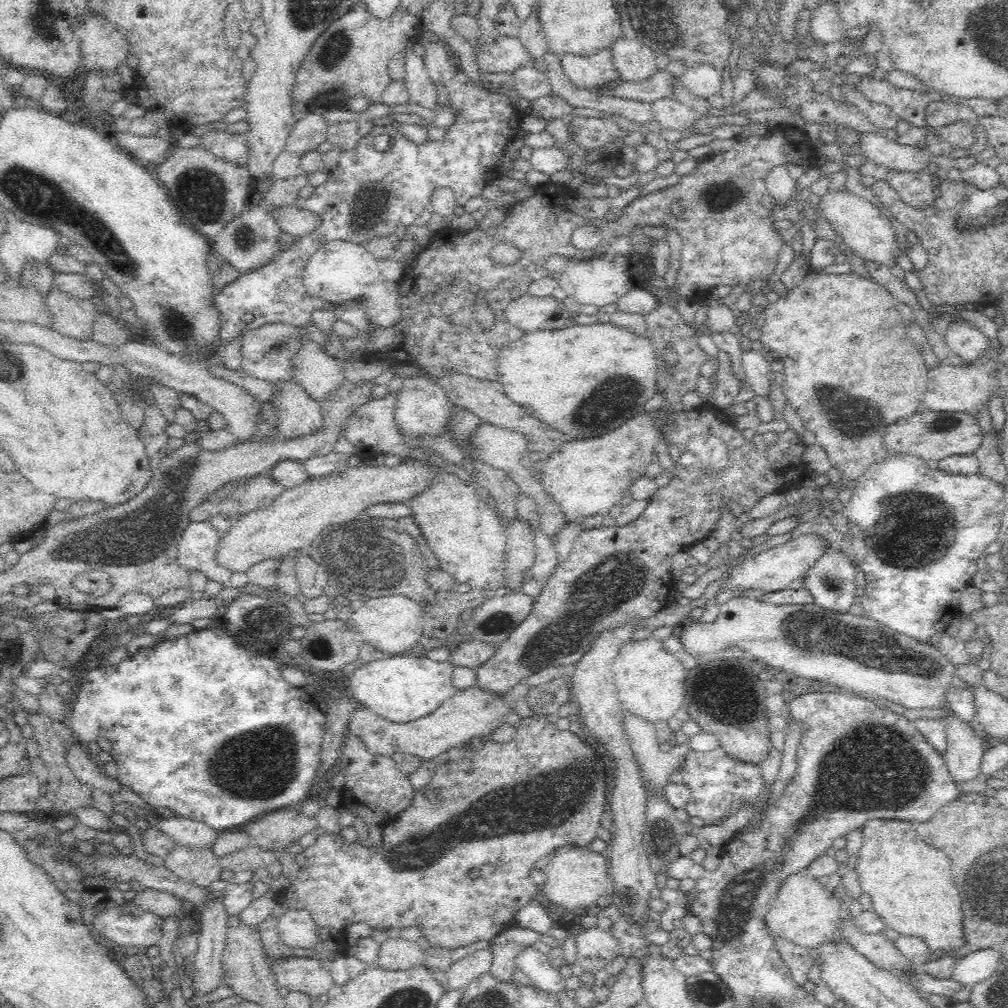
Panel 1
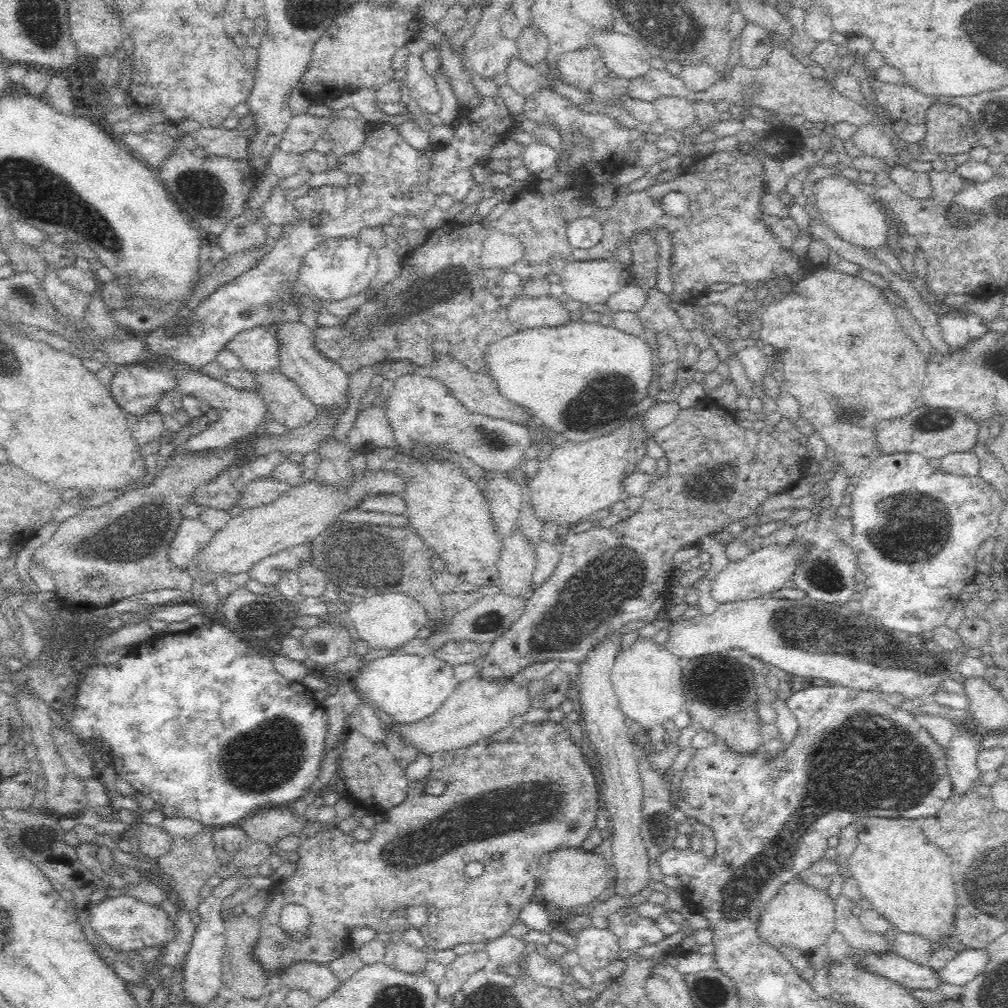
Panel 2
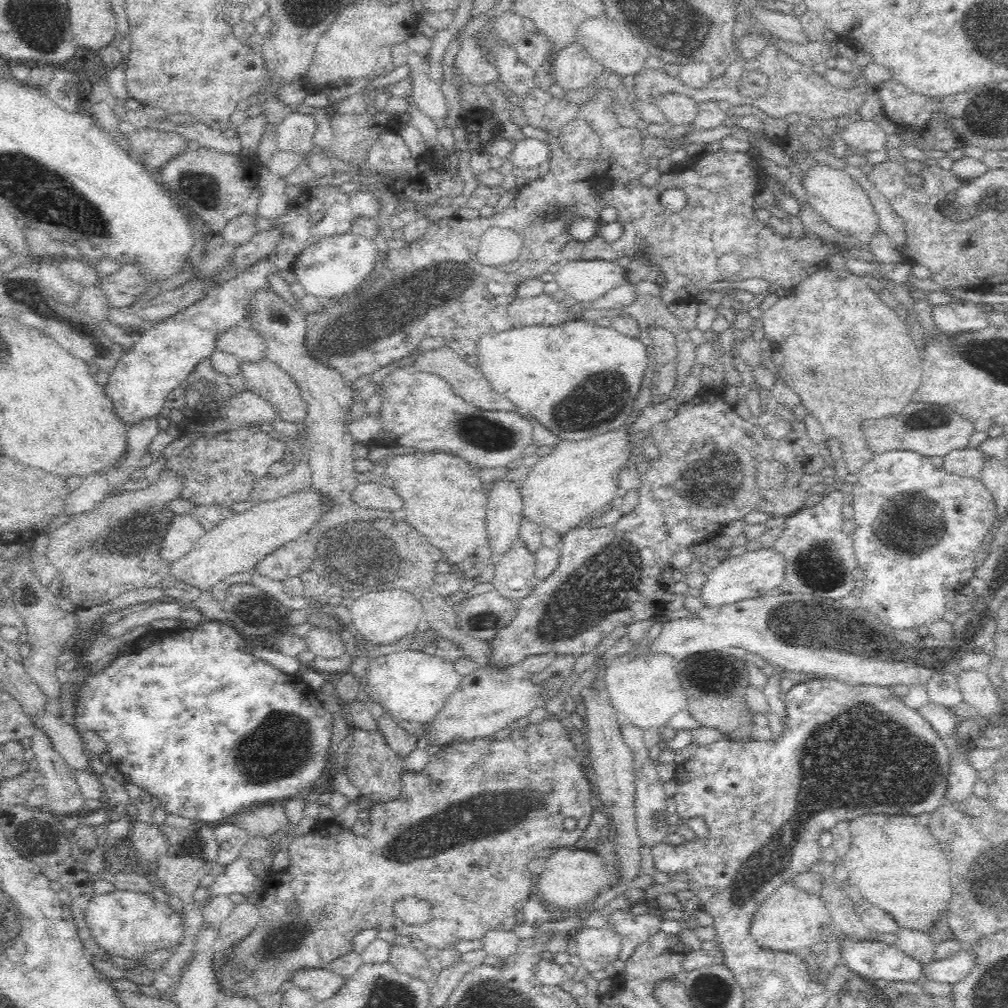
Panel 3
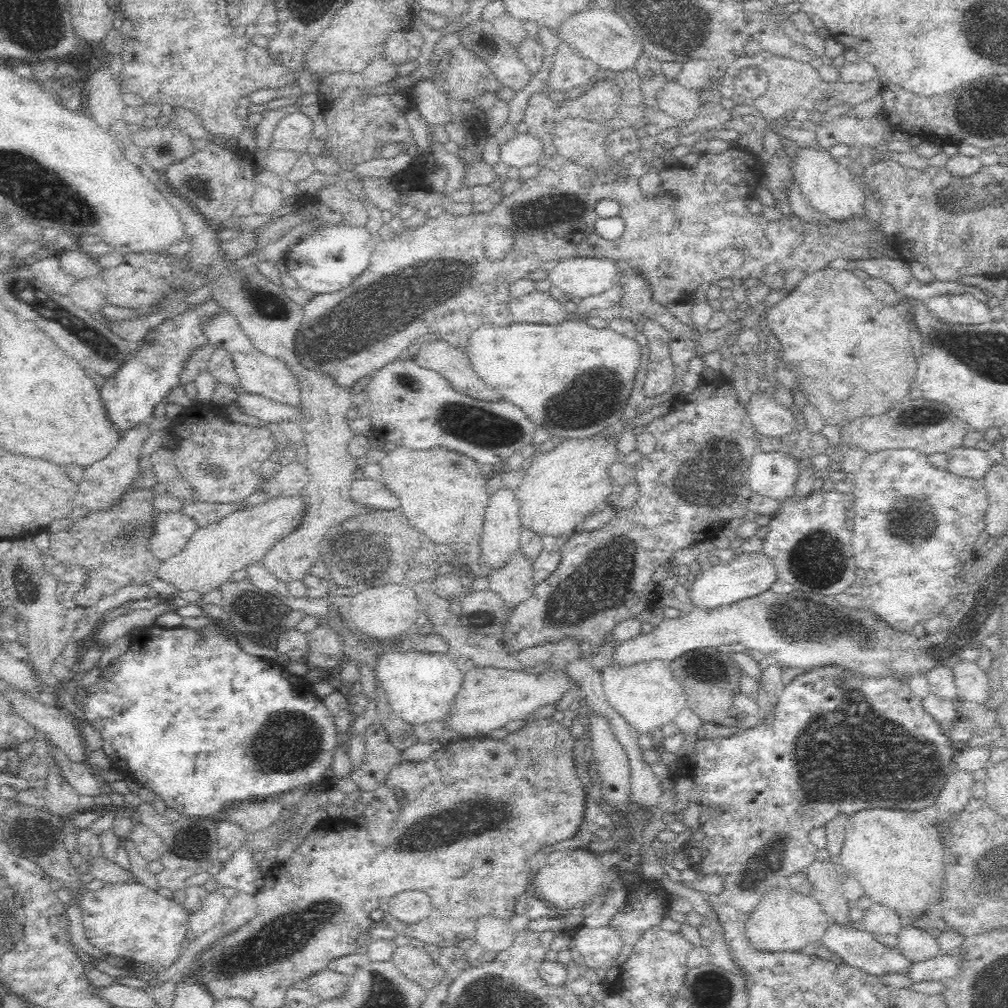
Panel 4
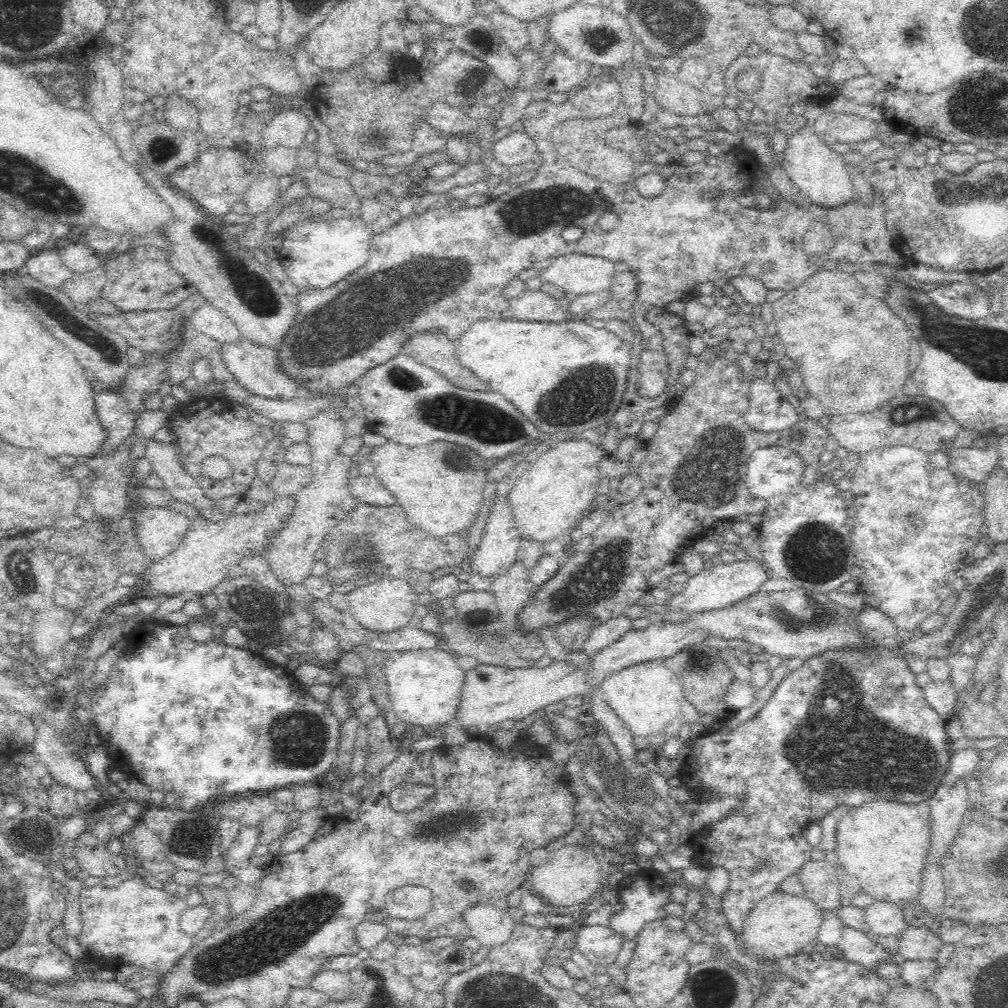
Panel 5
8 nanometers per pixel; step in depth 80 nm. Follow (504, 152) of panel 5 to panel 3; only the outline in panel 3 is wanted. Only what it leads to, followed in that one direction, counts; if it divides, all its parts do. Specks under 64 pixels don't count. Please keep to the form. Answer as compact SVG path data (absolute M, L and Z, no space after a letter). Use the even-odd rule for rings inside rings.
M524 137L522 140L515 140L510 154L504 161L514 166L516 171L538 168L547 162L547 145L536 138Z

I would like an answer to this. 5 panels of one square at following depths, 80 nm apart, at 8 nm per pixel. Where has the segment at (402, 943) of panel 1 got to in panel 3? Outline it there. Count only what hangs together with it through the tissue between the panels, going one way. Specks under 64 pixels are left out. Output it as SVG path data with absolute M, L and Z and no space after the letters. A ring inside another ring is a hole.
M394 944L388 959L387 962L397 971L412 978L419 978L429 986L437 978L434 971L432 972L432 968L430 968L428 956L424 956L424 952L418 952L412 946L397 946Z

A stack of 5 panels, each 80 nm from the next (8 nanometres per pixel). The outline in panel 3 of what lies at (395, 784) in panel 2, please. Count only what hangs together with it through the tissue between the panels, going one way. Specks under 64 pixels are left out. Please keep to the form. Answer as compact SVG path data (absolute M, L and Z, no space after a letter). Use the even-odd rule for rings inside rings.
M379 728L374 732L370 730L355 730L352 746L348 750L348 759L345 772L352 784L356 786L360 795L365 795L373 802L386 802L400 798L401 779L400 773L405 768L404 760L386 744L386 740Z

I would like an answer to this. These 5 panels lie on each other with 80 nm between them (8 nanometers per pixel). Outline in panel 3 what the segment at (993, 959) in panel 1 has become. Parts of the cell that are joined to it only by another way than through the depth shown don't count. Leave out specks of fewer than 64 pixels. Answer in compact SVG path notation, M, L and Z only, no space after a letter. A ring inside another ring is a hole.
M961 949L944 960L933 959L928 964L922 964L921 976L926 980L952 984L963 979L974 964L973 953L969 949Z

